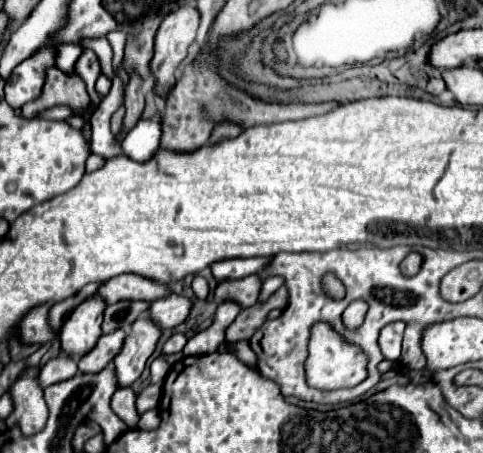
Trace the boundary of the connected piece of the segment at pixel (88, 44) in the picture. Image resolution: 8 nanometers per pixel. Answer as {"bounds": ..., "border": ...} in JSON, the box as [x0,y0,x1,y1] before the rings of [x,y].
{"bounds":[80,38,112,80],"border":[[[98,38],[98,40],[82,40],[80,46],[92,50],[92,52],[100,58],[104,74],[112,80],[112,48],[110,48],[108,40],[106,40],[106,38]]]}

